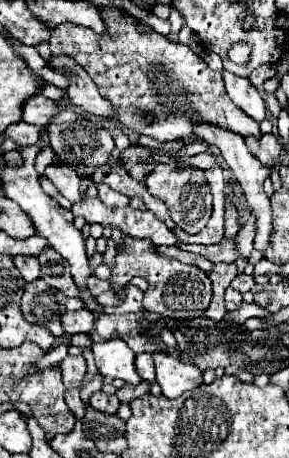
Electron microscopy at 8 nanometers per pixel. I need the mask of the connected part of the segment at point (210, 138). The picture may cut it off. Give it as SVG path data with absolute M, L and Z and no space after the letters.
M199 125L195 129L195 137L201 137L205 139L207 143L215 145L217 149L221 149L221 155L223 159L227 161L227 165L231 167L231 171L235 173L237 177L237 183L241 185L245 197L247 197L247 203L251 207L251 213L255 215L255 239L253 239L253 247L265 255L265 249L267 245L271 245L269 237L271 237L271 203L269 203L269 197L265 195L263 191L263 181L267 179L269 175L269 167L265 167L261 161L255 161L255 157L251 157L251 151L247 149L245 145L245 139L239 137L237 133L231 133L227 129L221 129L221 127L213 127L213 125Z

